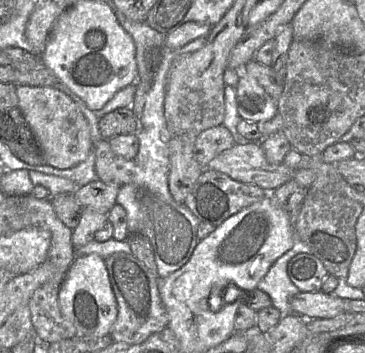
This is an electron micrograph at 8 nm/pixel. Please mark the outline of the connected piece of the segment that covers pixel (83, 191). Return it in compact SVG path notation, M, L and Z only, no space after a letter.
M100 179L78 187L73 193L83 209L90 208L97 212L108 214L117 203L120 185L105 183Z

